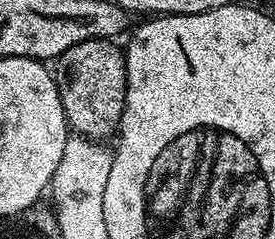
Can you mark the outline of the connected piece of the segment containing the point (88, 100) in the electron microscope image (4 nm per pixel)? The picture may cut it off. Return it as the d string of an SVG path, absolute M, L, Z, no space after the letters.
M107 38L83 40L55 59L55 77L68 129L90 140L112 139L118 133L125 107L127 72L122 47Z

